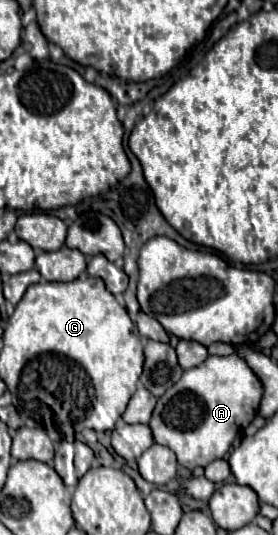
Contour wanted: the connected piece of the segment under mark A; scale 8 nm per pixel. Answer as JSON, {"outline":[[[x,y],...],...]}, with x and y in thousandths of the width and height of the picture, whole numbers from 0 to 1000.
{"outline":[[[755,664],[727,682],[669,690],[655,708],[626,716],[576,746],[540,783],[554,824],[612,836],[640,865],[669,877],[741,873],[799,858],[842,817],[878,806],[928,772],[942,746],[942,712],[899,693],[892,679],[842,664]]]}

